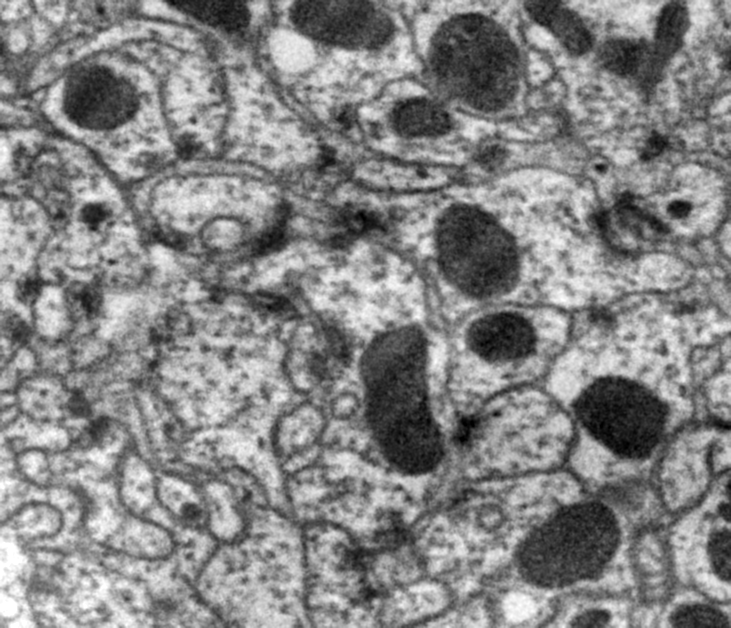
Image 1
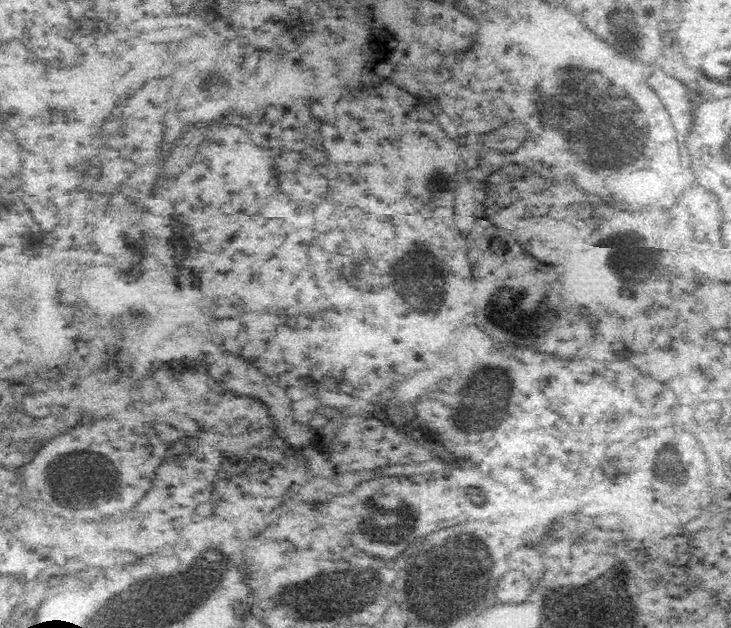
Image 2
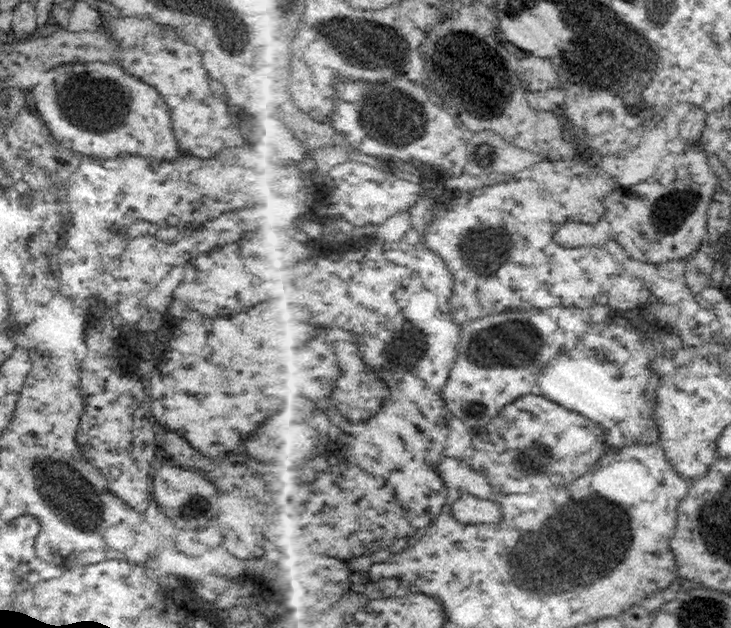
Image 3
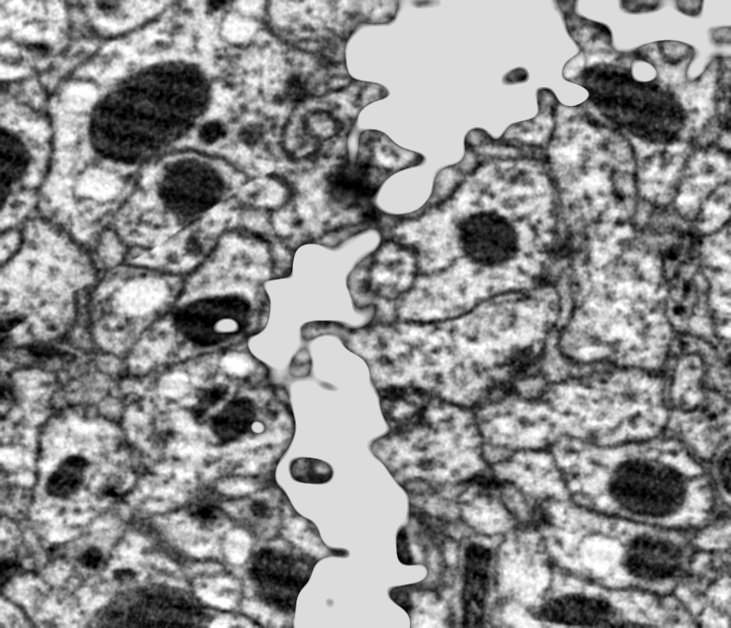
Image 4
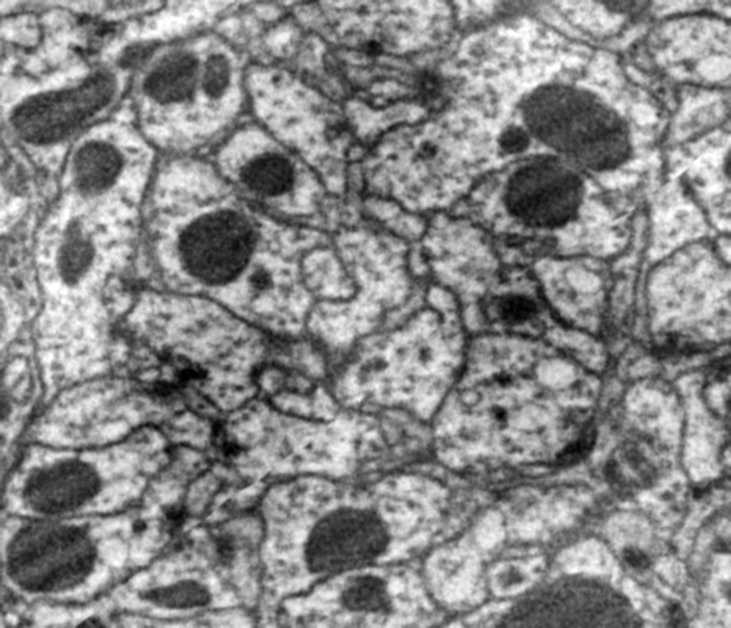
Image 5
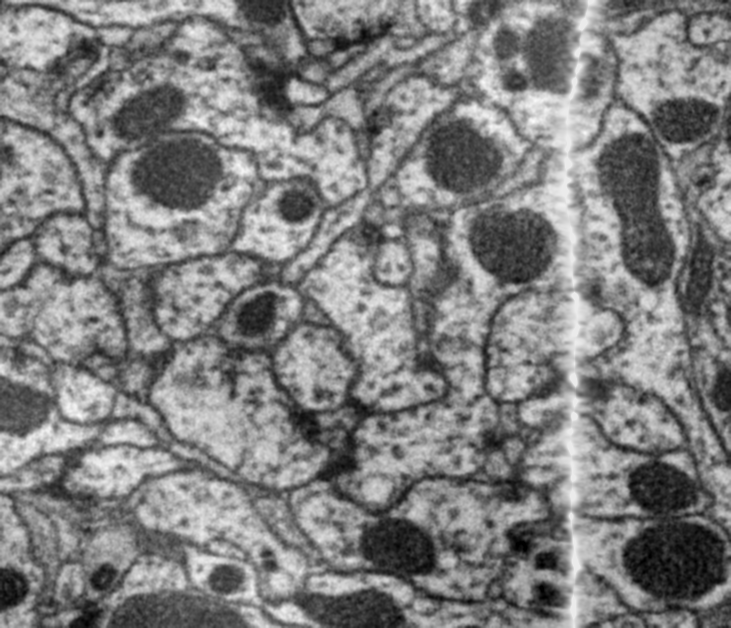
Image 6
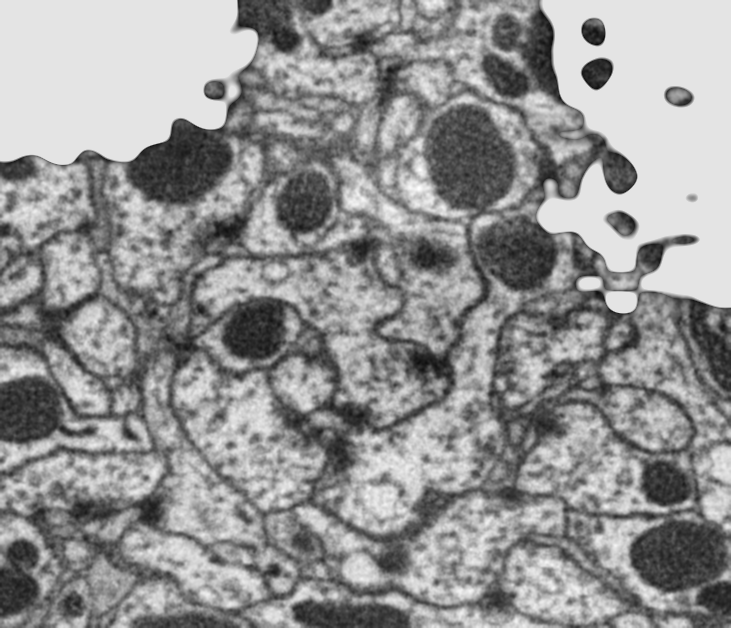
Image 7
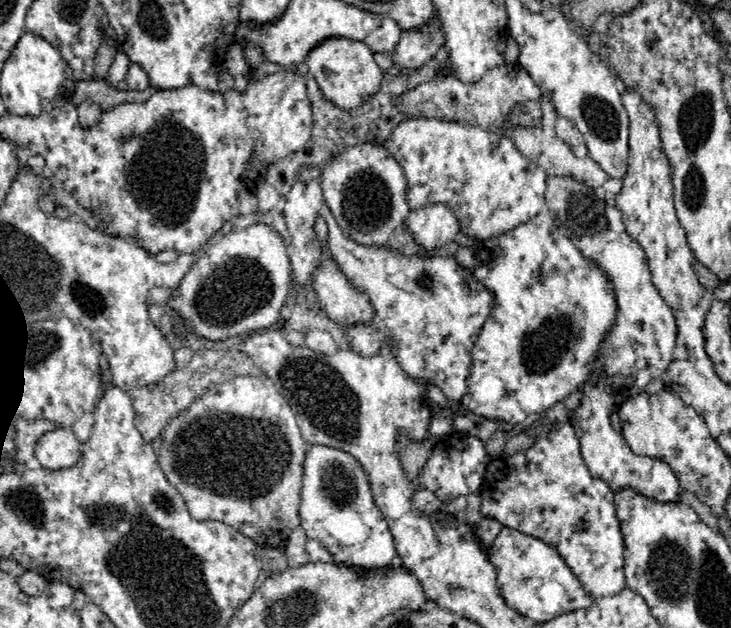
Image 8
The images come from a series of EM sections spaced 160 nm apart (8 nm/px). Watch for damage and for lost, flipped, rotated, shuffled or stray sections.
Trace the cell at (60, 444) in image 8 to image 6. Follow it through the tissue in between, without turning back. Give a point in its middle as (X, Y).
(433, 9)

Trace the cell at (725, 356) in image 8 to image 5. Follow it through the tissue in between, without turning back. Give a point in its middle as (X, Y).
(315, 526)

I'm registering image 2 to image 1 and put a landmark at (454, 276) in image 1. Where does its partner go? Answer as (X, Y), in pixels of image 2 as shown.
(459, 367)

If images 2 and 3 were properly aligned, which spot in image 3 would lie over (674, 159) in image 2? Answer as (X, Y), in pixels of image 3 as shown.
(661, 518)

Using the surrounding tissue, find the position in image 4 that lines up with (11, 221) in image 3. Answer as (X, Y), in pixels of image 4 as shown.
(716, 358)

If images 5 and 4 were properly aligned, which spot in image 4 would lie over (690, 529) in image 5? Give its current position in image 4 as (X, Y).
(39, 544)

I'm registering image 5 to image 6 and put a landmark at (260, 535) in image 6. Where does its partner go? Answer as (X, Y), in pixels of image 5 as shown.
(479, 534)

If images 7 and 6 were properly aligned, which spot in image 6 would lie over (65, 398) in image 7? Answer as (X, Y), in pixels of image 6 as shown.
(65, 392)

